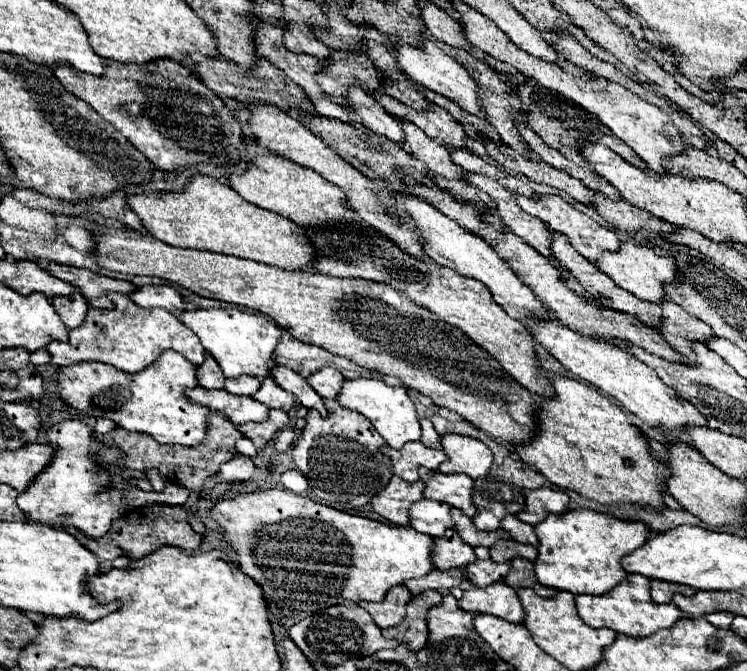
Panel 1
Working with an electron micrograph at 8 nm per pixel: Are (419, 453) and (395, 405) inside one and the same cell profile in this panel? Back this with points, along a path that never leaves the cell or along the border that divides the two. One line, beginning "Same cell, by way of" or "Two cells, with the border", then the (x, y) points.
Two cells, with the border (385, 444), (388, 444), (390, 447), (393, 447), (394, 449), (399, 449), (402, 448), (406, 443), (420, 440)

